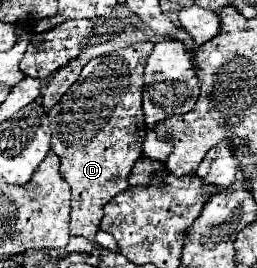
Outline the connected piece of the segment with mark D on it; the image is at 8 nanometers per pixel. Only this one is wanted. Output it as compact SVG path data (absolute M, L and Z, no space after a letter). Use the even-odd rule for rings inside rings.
M136 43L126 49L96 57L88 61L78 77L78 81L68 89L66 95L48 111L50 131L52 131L52 153L60 159L60 173L70 183L72 189L72 211L70 211L70 235L86 237L96 245L94 235L100 229L102 209L118 193L128 189L128 175L136 159L142 153L142 141L146 137L146 123L142 113L142 89L144 89L144 65L152 53L154 43Z

